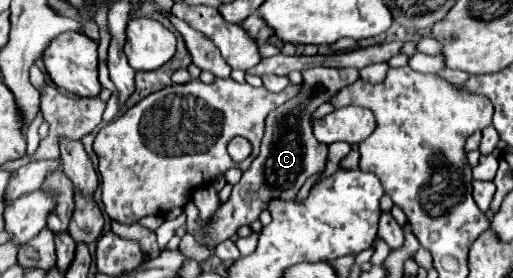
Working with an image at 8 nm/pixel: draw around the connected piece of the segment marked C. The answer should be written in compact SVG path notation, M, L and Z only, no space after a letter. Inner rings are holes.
M312 67L312 69L306 69L302 75L304 75L304 83L302 83L300 93L294 99L290 99L288 103L280 105L276 111L272 111L272 115L268 115L260 155L254 159L250 169L246 173L242 173L242 179L234 185L230 199L214 211L214 215L208 219L206 225L198 223L198 209L192 201L184 207L184 213L188 219L186 221L188 233L192 233L194 239L202 247L208 247L212 251L218 243L230 239L240 225L248 225L248 223L256 221L260 211L266 209L268 199L296 197L296 193L300 191L304 181L310 175L314 175L326 167L328 147L314 139L310 115L316 111L316 107L326 103L336 91L354 83L360 77L360 73L358 73L358 69L352 69L352 67L346 67L346 69Z

